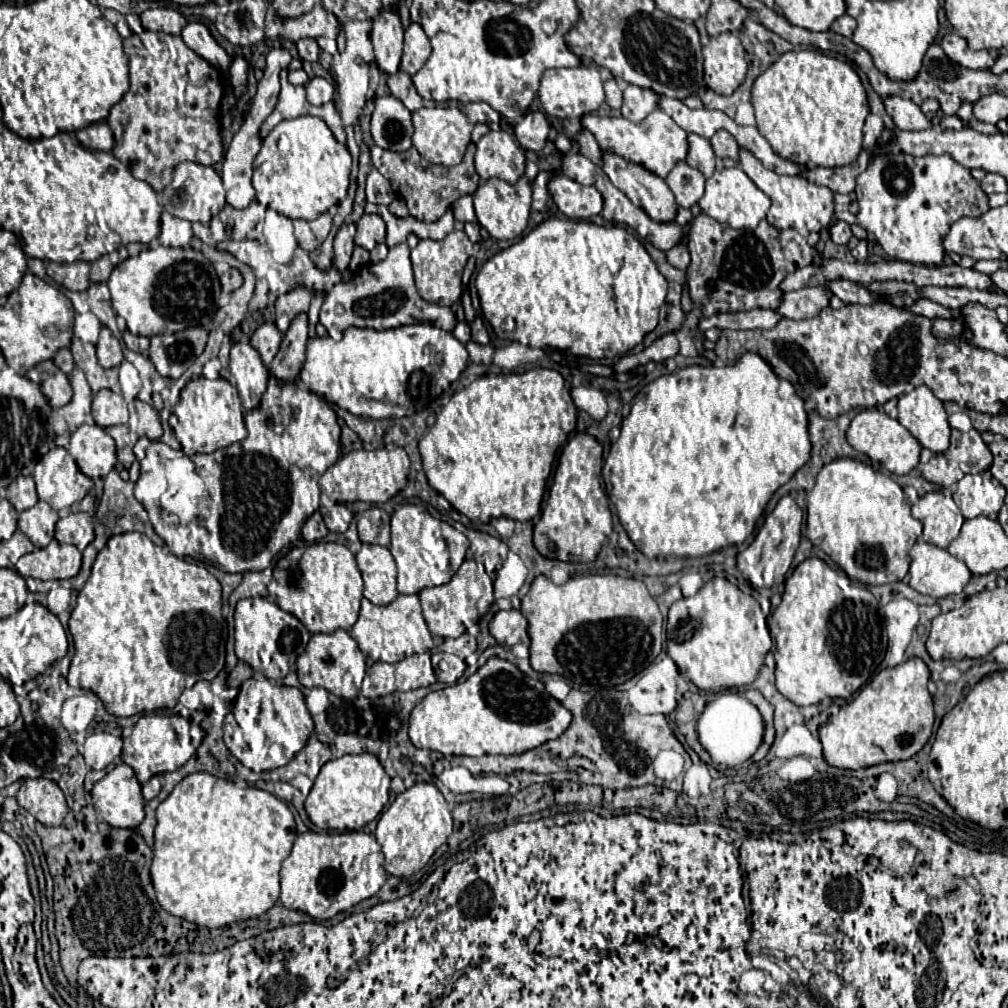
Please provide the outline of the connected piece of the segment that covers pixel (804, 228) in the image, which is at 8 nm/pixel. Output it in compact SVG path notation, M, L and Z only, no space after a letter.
M740 150L740 166L746 172L746 176L772 200L772 206L766 216L770 226L774 226L778 230L792 228L798 234L808 236L810 232L820 232L822 228L826 228L830 224L832 214L834 214L834 198L832 198L830 188L810 184L802 176L778 176L776 172L764 168L760 164L760 160L748 150Z

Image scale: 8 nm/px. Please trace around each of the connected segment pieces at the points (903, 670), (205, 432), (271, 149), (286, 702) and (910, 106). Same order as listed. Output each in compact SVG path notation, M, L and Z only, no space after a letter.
M908 658L906 662L880 670L870 684L866 684L854 700L844 704L836 716L820 726L820 742L824 746L824 760L836 768L868 768L882 762L908 760L932 736L934 706L926 688L930 670L922 658Z
M200 376L196 380L190 380L180 392L180 402L174 406L168 422L172 429L182 429L173 431L178 442L182 444L184 454L188 456L214 452L218 448L226 448L246 438L246 426L242 418L242 404L238 400L238 392L224 378L208 380Z
M298 116L282 120L264 140L254 160L252 186L256 200L286 218L316 220L330 206L342 202L348 192L352 158L344 144L334 140L324 120L316 116Z
M250 678L242 684L238 698L234 700L232 714L242 728L246 742L246 750L238 760L254 772L286 766L304 748L310 732L314 730L312 716L304 704L304 694L298 688L272 684L267 678Z
M886 96L884 100L884 110L886 114L894 120L896 128L902 130L926 130L932 126L926 116L922 114L920 106L916 106L912 100L900 98L900 96Z

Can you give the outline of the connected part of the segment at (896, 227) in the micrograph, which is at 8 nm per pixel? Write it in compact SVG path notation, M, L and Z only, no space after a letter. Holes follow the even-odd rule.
M950 154L922 156L922 158L914 158L914 156L886 156L886 160L872 160L870 168L868 168L866 172L862 172L862 176L858 176L858 180L856 180L856 198L858 198L860 210L858 210L858 214L852 214L852 216L855 216L854 223L848 224L857 224L858 226L862 226L866 232L872 232L872 234L876 236L876 240L880 242L880 246L884 248L884 252L886 252L890 258L902 260L902 262L910 262L910 264L924 264L924 266L938 266L938 264L942 264L942 260L944 260L944 246L942 246L942 240L944 240L944 236L948 234L952 222L956 222L956 220L960 220L960 218L964 218L964 216L968 216L968 218L980 218L980 216L982 216L984 212L988 212L988 208L990 208L990 206L988 206L988 196L982 192L980 182L972 178L970 168L958 164ZM894 176L902 176L902 178L908 180L910 186L908 186L906 192L896 192L896 190L890 186Z

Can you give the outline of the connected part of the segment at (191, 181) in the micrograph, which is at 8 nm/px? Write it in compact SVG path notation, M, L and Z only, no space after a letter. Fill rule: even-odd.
M182 162L174 170L172 182L160 192L160 206L176 218L206 224L212 216L216 216L226 206L224 196L226 196L226 192L222 186L222 178L218 176L218 172L212 166ZM186 190L188 190L188 198L186 198Z

